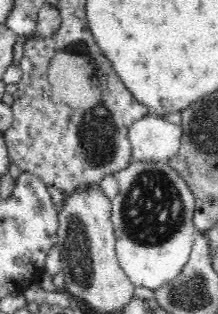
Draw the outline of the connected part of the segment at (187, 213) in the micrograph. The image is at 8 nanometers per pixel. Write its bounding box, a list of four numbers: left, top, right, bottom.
[111,160,198,291]

